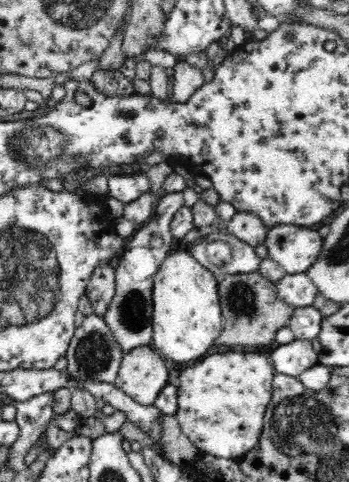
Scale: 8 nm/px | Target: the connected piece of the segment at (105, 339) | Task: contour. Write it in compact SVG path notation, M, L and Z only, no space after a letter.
M92 312L84 317L81 326L75 329L72 342L66 356L68 357L67 372L78 380L98 380L114 383L123 360L123 351L113 342L112 332L104 323L102 316Z

